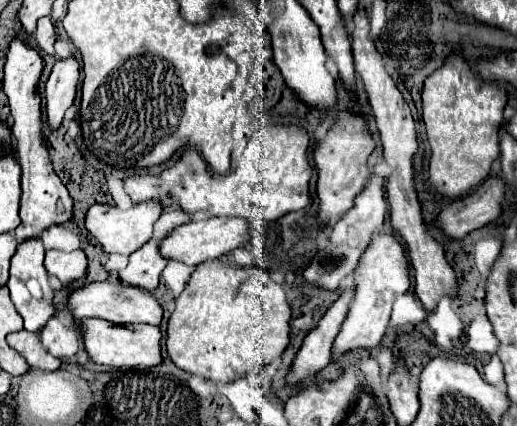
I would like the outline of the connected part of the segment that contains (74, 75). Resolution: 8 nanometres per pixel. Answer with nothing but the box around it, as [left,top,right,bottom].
[46,56,80,128]

